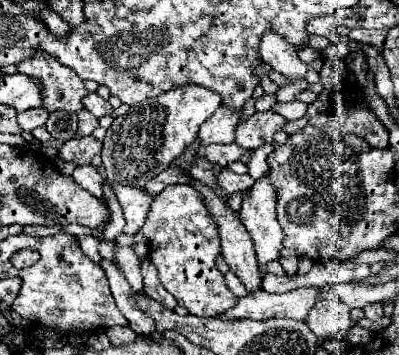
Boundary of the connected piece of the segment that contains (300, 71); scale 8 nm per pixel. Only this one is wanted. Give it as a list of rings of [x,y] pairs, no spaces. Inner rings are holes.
[[[267,30],[263,34],[259,52],[261,52],[261,60],[269,62],[275,70],[279,70],[291,80],[289,86],[281,86],[281,90],[277,92],[277,102],[293,102],[295,96],[307,88],[305,82],[307,70],[305,64],[297,58],[295,46],[285,42],[285,38],[281,38],[275,30],[273,32]]]

